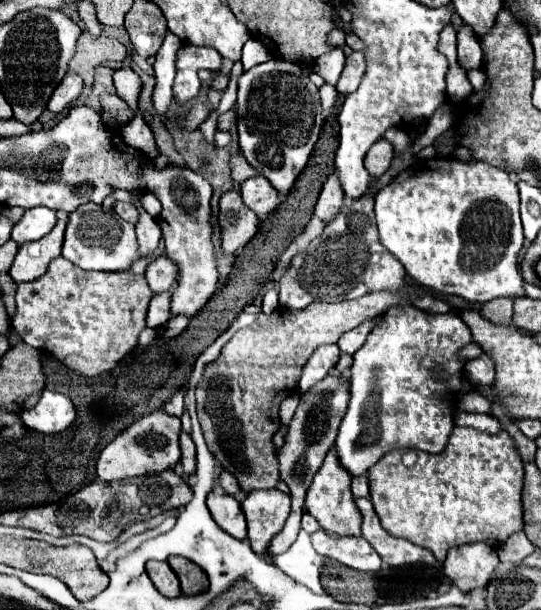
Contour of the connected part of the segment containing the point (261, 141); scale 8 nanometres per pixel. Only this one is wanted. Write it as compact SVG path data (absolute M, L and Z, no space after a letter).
M270 59L240 75L236 113L242 155L256 171L260 171L260 175L270 179L284 197L306 167L324 125L318 87L298 65Z

